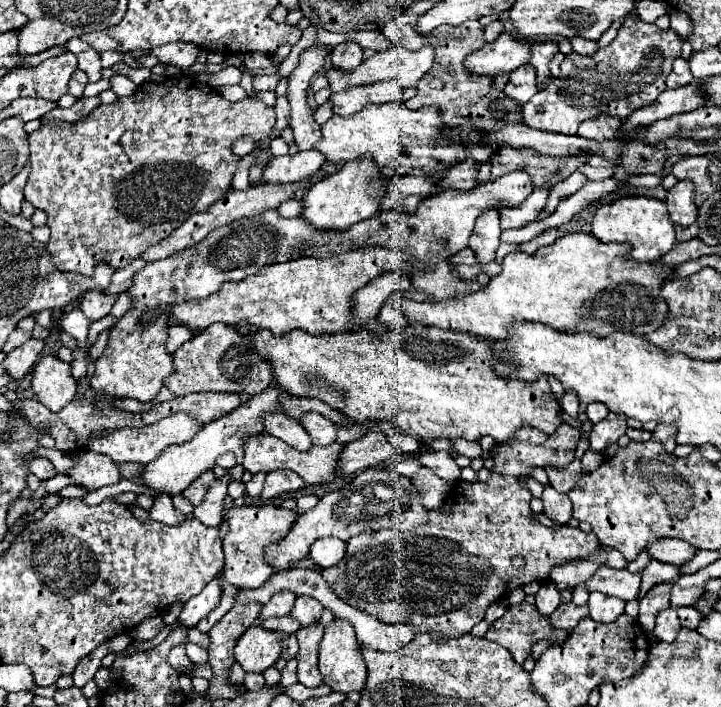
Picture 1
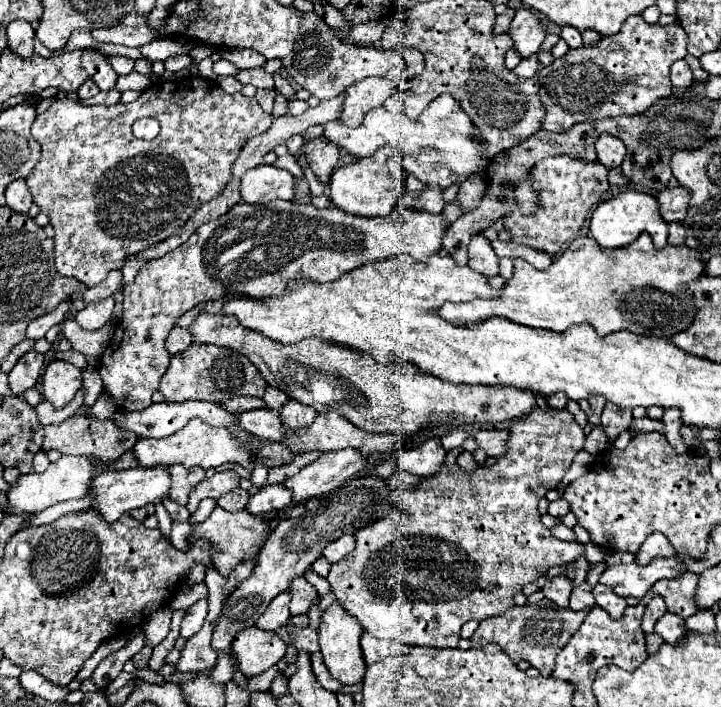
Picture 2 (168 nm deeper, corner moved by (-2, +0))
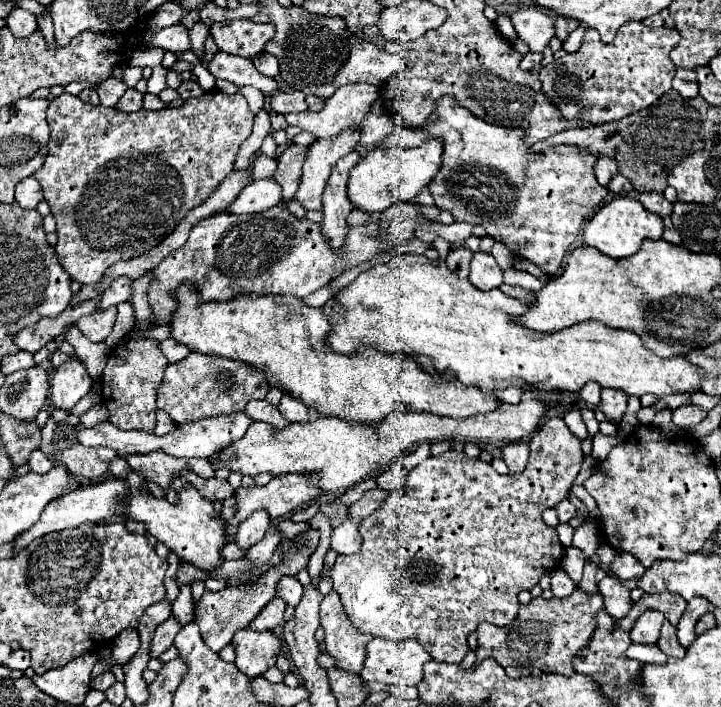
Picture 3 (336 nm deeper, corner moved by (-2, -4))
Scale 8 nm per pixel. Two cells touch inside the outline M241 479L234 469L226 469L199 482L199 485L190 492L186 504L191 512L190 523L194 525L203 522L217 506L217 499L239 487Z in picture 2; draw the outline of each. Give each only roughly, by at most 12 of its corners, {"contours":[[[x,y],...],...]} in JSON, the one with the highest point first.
{"contours":[[[234,469],[216,472],[190,492],[186,507],[194,512],[203,498],[217,500],[239,487]],[[203,498],[190,514],[190,523],[203,522],[217,506],[217,500]]]}

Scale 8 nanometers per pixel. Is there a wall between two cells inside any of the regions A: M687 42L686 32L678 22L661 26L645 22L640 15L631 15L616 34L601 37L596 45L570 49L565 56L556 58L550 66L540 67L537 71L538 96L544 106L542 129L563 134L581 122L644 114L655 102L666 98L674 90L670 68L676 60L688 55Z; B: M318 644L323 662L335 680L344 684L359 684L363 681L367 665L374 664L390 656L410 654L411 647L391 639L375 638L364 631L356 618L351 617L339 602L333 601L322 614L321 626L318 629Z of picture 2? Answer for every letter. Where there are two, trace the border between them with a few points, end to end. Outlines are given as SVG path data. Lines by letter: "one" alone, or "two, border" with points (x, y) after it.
A: one
B: two, border (364, 631), (360, 636), (359, 644), (362, 656), (367, 664)

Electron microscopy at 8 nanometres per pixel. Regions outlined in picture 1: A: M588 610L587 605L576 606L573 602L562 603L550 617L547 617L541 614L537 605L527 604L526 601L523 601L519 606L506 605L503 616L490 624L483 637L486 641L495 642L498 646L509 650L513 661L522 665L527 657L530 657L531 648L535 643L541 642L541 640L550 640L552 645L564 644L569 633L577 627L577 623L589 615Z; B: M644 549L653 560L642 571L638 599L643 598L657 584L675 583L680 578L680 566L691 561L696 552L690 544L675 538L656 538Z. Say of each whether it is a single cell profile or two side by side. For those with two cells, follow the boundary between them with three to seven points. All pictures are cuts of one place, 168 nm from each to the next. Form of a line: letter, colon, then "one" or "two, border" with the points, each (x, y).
A: two, border (550, 617), (549, 620), (554, 626), (569, 632)
B: two, border (653, 560), (657, 559), (679, 566)

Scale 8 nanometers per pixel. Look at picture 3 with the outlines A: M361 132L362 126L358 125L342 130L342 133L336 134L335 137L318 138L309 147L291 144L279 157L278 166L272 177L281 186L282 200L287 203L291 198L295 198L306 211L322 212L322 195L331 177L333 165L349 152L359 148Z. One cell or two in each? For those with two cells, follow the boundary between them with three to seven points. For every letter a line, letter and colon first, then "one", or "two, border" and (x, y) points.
A: two, border (308, 147), (302, 161), (301, 175), (294, 197)

